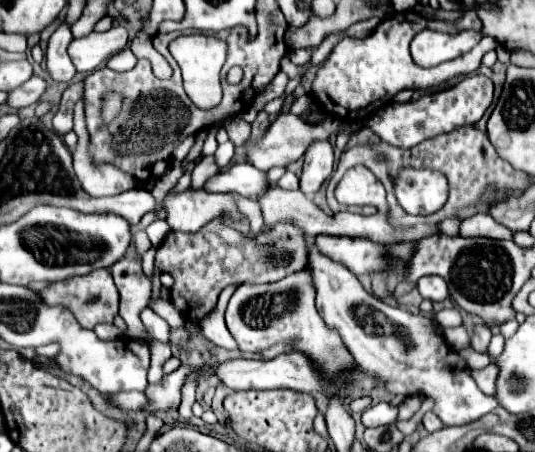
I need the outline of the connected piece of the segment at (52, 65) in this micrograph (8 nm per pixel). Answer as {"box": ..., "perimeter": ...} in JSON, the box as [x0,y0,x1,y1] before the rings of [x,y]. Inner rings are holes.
{"box":[45,22,77,82],"perimeter":[[[61,22],[59,28],[49,38],[45,60],[47,60],[47,72],[55,82],[71,82],[73,76],[77,74],[77,70],[67,54],[67,46],[71,40],[73,40],[73,34],[71,34],[71,26],[67,22]]]}

